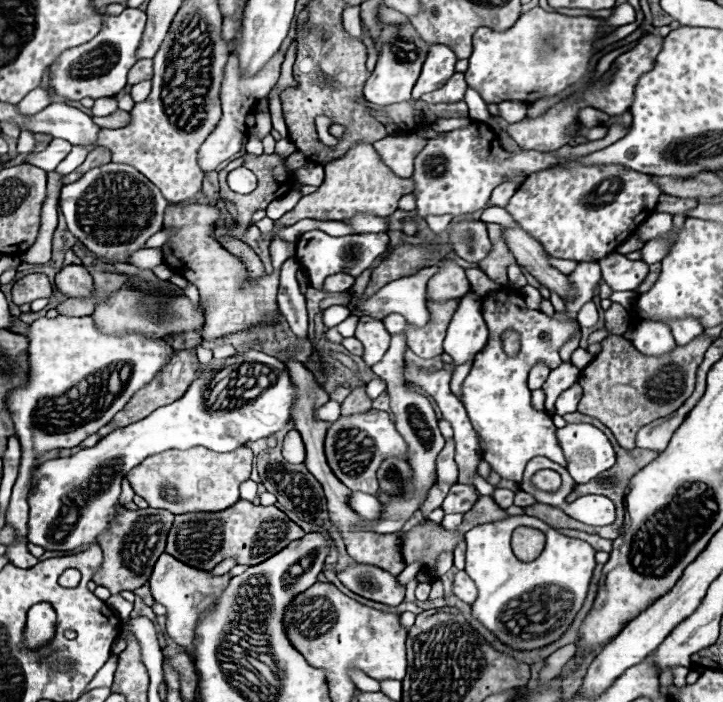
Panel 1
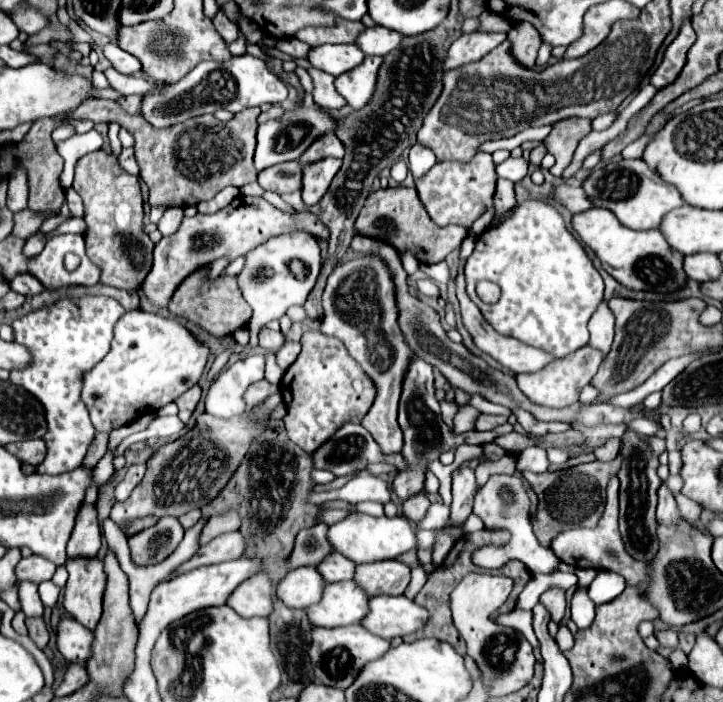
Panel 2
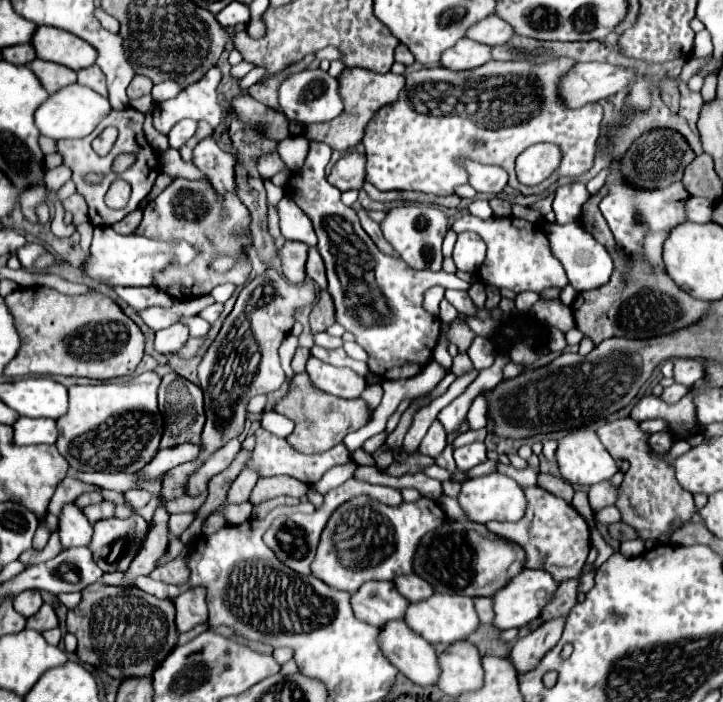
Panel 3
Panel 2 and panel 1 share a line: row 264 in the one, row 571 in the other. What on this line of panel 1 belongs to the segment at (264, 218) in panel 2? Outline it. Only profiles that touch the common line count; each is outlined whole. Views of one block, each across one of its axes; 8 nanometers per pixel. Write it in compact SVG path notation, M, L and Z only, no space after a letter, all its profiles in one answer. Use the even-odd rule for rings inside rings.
M162 554L154 566L154 572L150 576L150 592L154 596L156 602L164 604L168 610L168 620L166 620L166 634L176 642L186 646L186 652L190 652L192 648L192 640L194 640L194 626L198 622L198 616L210 606L214 604L214 600L218 598L218 594L222 594L222 590L228 584L228 576L212 576L210 572L204 570L194 570L192 566L186 566L182 562L178 562L176 558L170 558L170 554Z

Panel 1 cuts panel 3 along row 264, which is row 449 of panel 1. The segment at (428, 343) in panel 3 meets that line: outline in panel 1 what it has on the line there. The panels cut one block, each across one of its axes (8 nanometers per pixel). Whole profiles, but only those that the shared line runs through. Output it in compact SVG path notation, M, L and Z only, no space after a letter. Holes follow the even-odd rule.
M368 410L364 414L354 414L354 416L348 416L348 418L338 418L328 428L328 434L326 434L326 458L328 458L328 464L330 464L332 472L340 478L340 482L350 486L352 490L362 490L366 494L376 494L376 490L378 490L378 486L376 486L376 470L378 470L378 466L386 458L394 458L394 456L408 462L408 458L406 458L406 442L398 434L398 430L396 430L394 422L390 420L388 412Z

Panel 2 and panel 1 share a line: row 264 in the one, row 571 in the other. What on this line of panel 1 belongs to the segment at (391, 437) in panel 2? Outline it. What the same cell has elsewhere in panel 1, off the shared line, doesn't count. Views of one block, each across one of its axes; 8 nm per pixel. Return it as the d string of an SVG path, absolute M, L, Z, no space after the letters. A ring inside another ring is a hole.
M354 562L342 572L338 572L338 578L346 588L356 592L358 596L388 606L402 604L406 596L406 586L402 586L396 580L396 576L386 574L386 570L378 570L378 566L366 566Z

